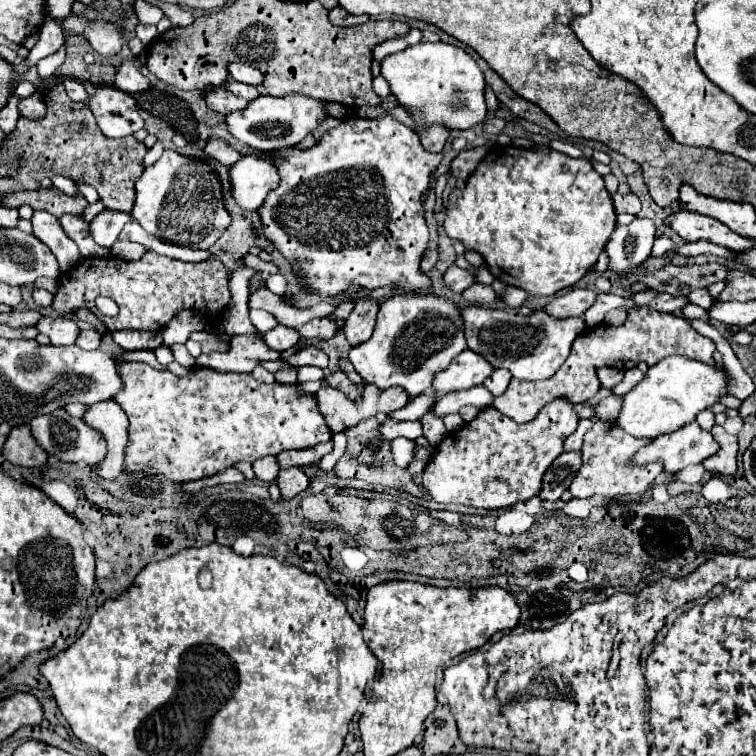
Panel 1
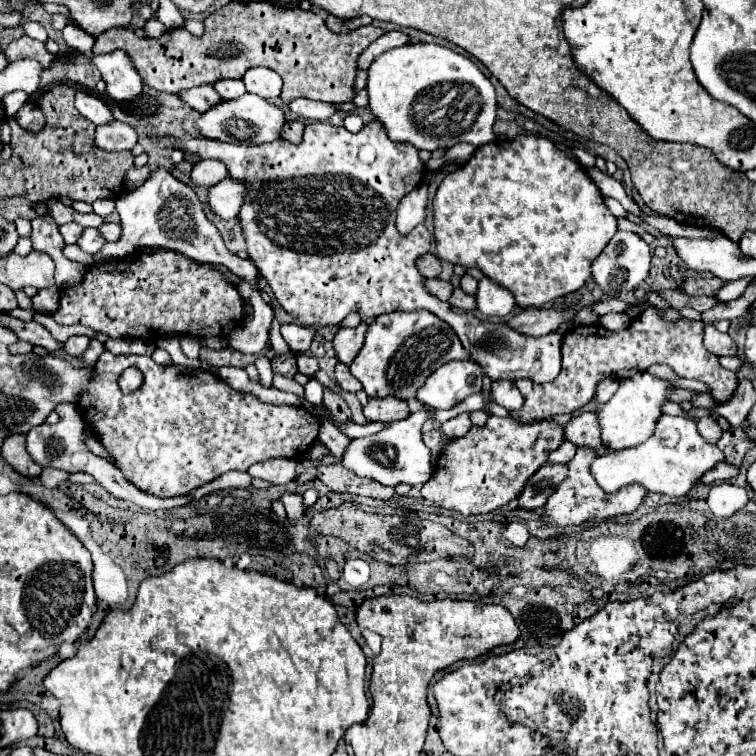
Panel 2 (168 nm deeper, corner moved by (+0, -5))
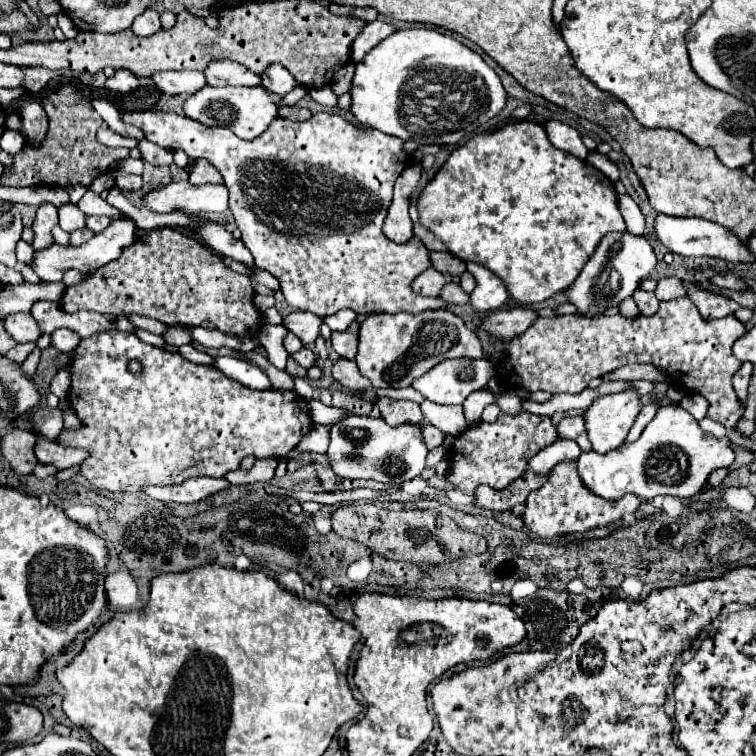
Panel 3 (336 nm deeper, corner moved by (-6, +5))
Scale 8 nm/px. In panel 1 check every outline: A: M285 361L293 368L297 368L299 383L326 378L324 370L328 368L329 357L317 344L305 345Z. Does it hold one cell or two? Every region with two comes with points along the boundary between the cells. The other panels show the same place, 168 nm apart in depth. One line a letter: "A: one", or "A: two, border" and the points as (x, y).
A: two, border (297, 368), (305, 365), (315, 365), (323, 370)

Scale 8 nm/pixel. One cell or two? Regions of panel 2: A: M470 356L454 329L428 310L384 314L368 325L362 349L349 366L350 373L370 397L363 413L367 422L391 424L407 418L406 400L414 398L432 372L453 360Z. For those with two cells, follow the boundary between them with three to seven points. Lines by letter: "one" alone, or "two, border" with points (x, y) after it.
A: two, border (370, 398), (385, 398), (393, 395), (405, 401)

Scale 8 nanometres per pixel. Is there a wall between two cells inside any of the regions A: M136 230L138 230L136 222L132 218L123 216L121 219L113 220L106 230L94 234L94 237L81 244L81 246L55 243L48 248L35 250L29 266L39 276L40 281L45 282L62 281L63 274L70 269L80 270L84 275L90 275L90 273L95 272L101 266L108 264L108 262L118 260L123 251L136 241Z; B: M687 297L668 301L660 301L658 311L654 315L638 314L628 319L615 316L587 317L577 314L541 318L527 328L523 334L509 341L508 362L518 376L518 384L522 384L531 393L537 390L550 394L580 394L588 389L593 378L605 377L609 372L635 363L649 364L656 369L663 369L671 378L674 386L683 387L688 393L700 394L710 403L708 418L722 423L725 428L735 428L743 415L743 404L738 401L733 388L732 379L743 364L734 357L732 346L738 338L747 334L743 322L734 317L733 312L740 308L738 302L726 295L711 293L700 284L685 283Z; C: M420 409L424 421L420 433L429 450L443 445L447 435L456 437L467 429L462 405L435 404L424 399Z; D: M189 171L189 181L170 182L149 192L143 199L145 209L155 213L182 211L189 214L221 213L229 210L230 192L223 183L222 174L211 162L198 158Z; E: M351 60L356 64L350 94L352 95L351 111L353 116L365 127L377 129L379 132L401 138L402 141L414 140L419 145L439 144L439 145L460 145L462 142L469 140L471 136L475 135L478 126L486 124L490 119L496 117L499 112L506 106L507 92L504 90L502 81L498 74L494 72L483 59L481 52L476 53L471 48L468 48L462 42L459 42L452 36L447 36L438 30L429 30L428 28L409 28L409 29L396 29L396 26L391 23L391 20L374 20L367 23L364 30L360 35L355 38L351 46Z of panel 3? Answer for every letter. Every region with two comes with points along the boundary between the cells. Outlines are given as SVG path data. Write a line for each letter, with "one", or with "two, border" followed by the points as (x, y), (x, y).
A: one
B: two, border (686, 297), (690, 299), (705, 319), (732, 315)
C: two, border (424, 422), (434, 425), (445, 436)
D: two, border (189, 180), (197, 185), (222, 183)
E: two, border (396, 30), (379, 41), (356, 63)

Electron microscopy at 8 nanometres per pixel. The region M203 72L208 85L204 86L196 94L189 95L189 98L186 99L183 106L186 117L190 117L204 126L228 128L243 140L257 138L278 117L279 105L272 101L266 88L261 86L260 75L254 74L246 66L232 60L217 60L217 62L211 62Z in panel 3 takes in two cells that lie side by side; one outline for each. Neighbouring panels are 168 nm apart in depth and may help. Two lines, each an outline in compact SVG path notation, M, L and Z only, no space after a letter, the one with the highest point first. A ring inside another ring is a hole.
M232 60L211 62L203 71L208 85L212 87L242 87L261 85L260 75Z
M206 85L196 94L189 95L183 110L186 117L190 117L204 126L225 127L243 140L253 140L265 132L270 123L278 117L279 105L272 101L266 88L261 85L248 87Z

